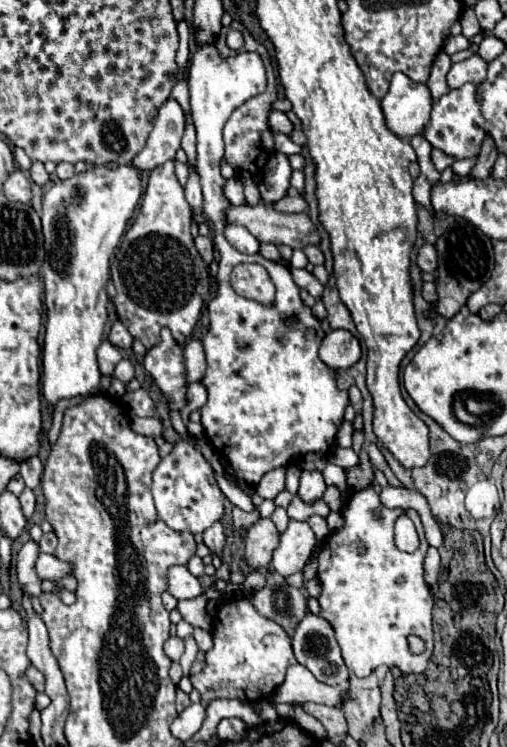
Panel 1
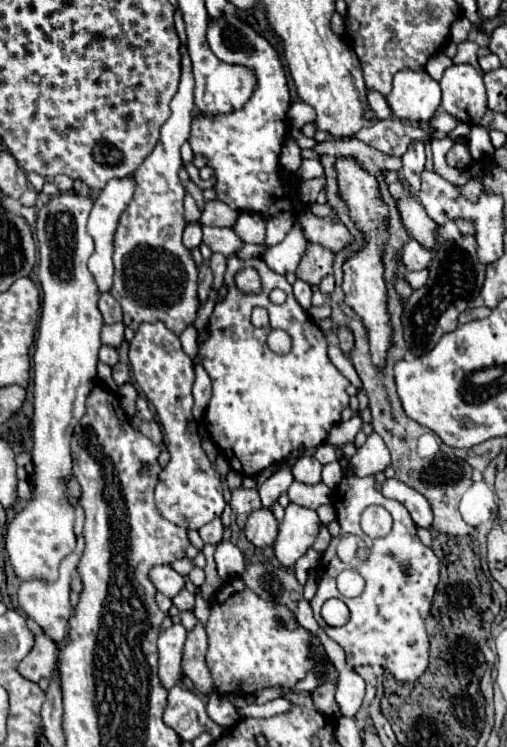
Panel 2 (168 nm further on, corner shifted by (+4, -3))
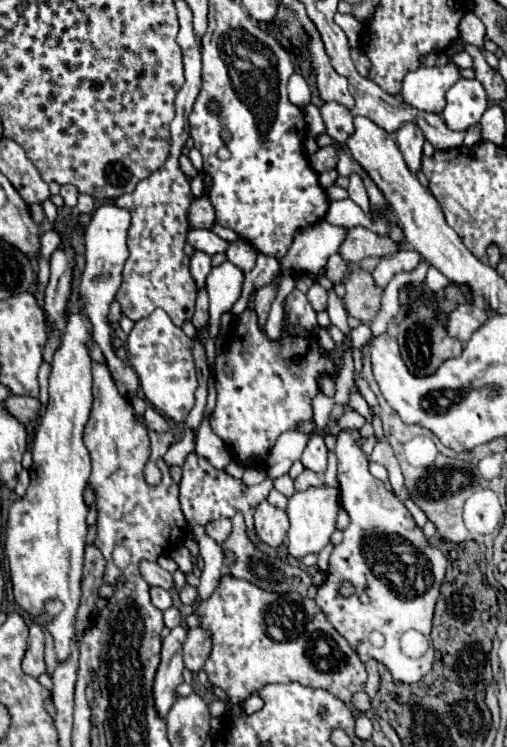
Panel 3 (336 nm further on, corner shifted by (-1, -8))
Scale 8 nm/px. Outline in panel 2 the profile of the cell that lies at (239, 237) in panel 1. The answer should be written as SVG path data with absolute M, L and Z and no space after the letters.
M201 227L201 229L203 229L203 243L209 245L211 251L221 253L225 257L235 255L243 243L237 237L237 233L229 227Z

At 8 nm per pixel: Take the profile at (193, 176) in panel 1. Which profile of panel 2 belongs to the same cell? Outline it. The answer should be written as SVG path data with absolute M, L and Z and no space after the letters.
M189 223L185 227L185 233L183 233L183 245L193 251L195 247L201 245L201 225L199 223Z

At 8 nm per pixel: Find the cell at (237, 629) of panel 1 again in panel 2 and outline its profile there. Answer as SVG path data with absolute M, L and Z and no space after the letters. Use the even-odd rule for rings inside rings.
M235 577L217 591L205 629L209 635L205 663L211 671L215 691L223 695L247 697L263 687L293 687L309 673L309 669L319 669L321 683L316 693L321 698L312 698L314 705L323 708L324 715L328 717L341 717L334 697L339 673L327 659L317 635L303 629L293 611L289 611L285 605L261 599L239 577ZM311 645L317 647L317 653L311 653Z

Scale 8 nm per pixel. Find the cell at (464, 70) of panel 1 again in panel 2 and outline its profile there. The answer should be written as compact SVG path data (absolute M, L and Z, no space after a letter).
M451 65L441 83L441 109L461 121L479 121L487 111L487 95L481 73L471 65Z

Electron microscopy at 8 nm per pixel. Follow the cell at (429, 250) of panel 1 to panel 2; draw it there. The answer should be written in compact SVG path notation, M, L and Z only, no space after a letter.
M409 239L407 245L403 247L403 265L407 271L419 271L425 269L431 261L431 253L425 251L425 247L421 247L415 239Z

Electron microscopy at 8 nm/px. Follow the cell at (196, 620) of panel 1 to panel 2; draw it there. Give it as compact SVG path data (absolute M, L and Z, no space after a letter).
M181 589L177 597L173 597L173 605L177 605L179 611L189 611L193 609L193 603L195 603L195 595L189 591L189 589Z

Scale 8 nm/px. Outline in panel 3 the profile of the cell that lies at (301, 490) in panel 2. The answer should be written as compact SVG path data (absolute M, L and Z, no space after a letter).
M302 472L302 474L294 480L294 484L296 484L296 490L302 492L302 490L312 488L312 486L320 488L324 482L322 482L322 476L318 476L318 474L314 474L314 472Z

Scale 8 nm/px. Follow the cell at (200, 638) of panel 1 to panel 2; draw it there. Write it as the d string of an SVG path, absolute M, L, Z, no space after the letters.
M197 591L197 601L195 601L195 615L199 617L201 623L207 623L209 617L209 603L203 599L201 591Z

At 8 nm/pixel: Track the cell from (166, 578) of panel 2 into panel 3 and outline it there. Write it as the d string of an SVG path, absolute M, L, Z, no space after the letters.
M140 562L140 572L150 586L158 586L164 590L172 588L172 574L160 568L156 562Z

